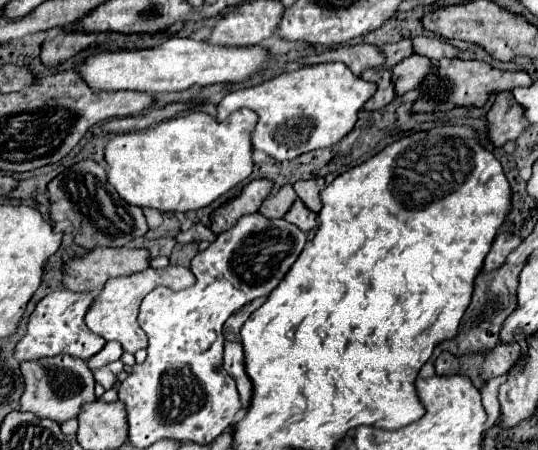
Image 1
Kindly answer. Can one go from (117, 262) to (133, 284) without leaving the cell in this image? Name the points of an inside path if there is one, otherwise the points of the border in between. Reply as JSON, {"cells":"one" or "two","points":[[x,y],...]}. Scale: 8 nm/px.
{"cells":"two","points":[[95,296],[102,291],[103,286],[110,279],[133,275],[150,267]]}

